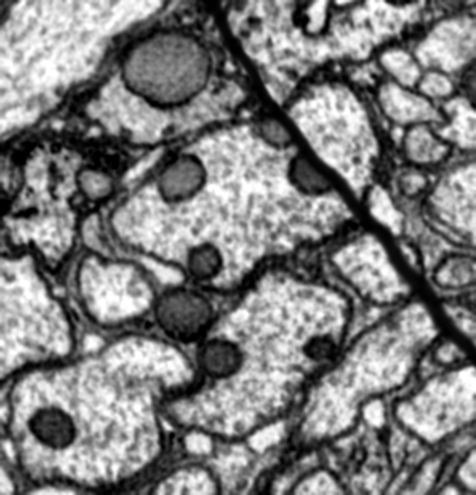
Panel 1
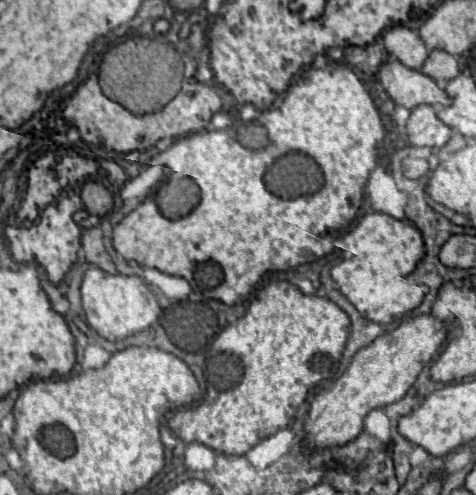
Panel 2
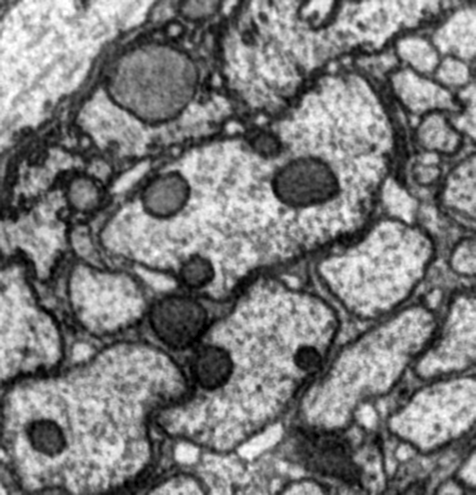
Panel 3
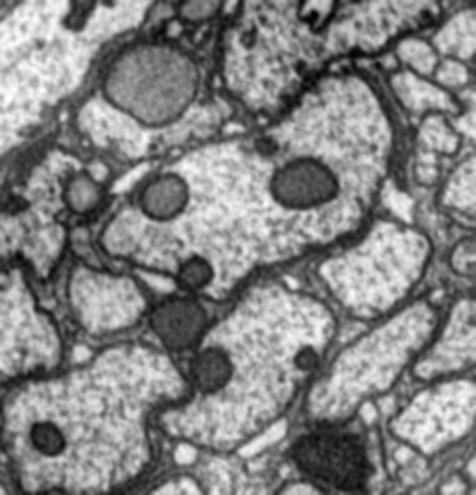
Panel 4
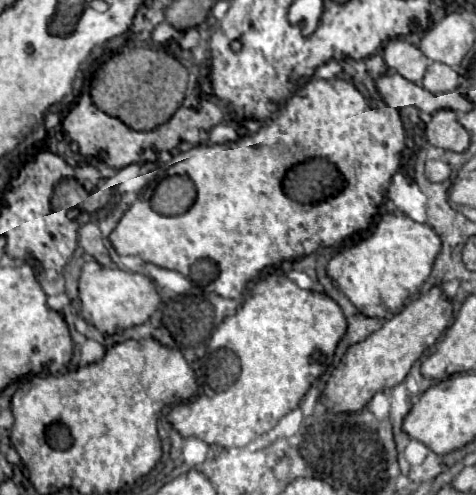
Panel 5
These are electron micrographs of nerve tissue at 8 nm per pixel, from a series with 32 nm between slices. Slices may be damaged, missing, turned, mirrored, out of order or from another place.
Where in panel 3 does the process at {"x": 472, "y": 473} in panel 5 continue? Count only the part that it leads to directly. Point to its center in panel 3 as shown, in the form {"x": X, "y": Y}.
{"x": 451, "y": 492}

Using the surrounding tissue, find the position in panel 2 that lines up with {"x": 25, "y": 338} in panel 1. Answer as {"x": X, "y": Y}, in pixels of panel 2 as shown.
{"x": 28, "y": 350}

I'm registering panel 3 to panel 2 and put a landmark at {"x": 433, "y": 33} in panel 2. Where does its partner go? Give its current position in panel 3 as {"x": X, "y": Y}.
{"x": 445, "y": 38}

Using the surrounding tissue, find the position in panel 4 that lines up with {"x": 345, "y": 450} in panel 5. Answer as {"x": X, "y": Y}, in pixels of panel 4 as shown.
{"x": 334, "y": 454}

